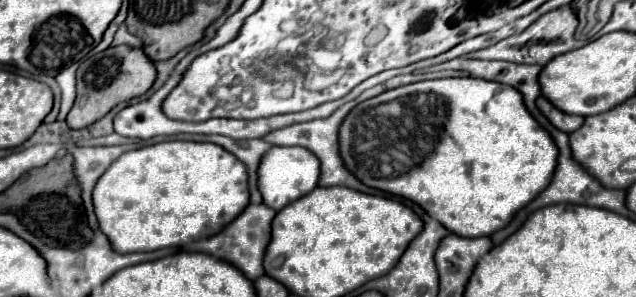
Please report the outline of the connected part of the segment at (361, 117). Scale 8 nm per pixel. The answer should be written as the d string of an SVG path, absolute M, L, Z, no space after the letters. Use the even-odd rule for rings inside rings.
M476 77L420 81L420 83L412 83L406 87L392 89L392 91L384 91L382 95L360 103L358 107L354 107L350 111L350 115L344 119L344 123L340 127L340 153L342 153L346 167L364 185L418 203L430 217L438 219L448 231L462 235L462 237L484 237L484 235L488 237L488 235L504 229L520 209L524 209L528 203L532 203L532 199L538 197L538 193L542 193L542 189L548 187L548 183L556 171L556 163L558 163L558 147L556 147L552 135L532 117L532 113L524 105L522 95L518 91L514 91L514 87L510 87L510 85L476 79Z

